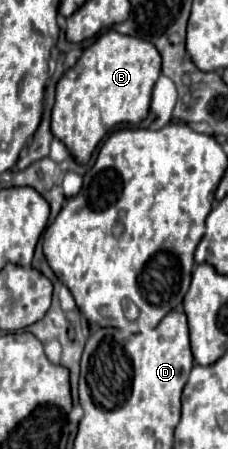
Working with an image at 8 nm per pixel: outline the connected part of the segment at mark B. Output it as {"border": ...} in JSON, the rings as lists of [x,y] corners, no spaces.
{"border":[[[105,31],[57,83],[51,115],[53,135],[67,145],[79,163],[87,163],[99,141],[119,123],[139,123],[149,115],[151,91],[161,75],[161,55],[151,41]]]}

